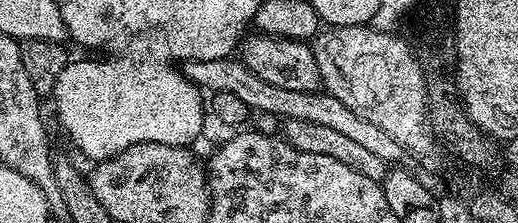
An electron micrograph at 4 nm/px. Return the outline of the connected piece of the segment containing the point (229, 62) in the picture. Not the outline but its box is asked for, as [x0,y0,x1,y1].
[180,56,404,163]

